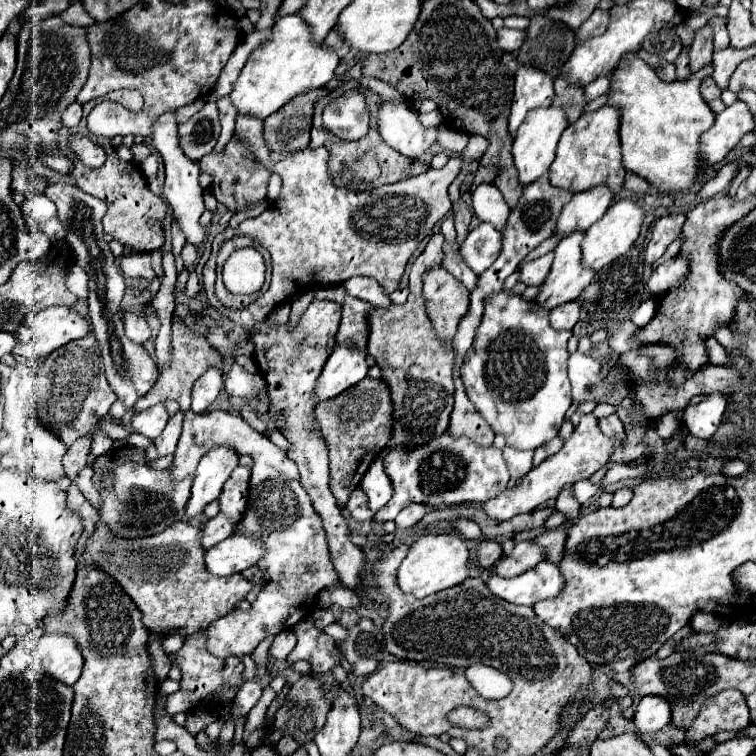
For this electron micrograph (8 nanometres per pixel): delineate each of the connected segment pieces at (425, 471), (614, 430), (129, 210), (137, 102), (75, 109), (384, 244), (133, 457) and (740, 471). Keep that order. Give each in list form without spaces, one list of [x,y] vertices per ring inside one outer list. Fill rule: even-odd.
[[[449,430],[413,450],[395,446],[385,456],[385,474],[391,480],[393,498],[375,514],[375,522],[395,520],[395,516],[411,502],[431,506],[457,506],[471,502],[483,506],[487,500],[501,494],[509,482],[509,470],[499,448],[493,444],[483,446],[467,436],[455,438]]]
[[[617,414],[599,418],[599,428],[601,428],[601,432],[603,432],[605,436],[621,436],[621,438],[625,438],[623,424],[621,424],[621,420],[619,420]]]
[[[95,138],[101,146],[105,146],[107,152],[107,160],[101,168],[89,168],[85,166],[81,160],[73,160],[75,162],[75,170],[71,172],[71,176],[75,178],[75,184],[87,192],[97,196],[99,200],[103,200],[109,208],[109,214],[103,216],[103,228],[107,234],[111,234],[115,240],[119,240],[123,246],[141,250],[141,252],[153,252],[159,250],[161,244],[165,242],[165,232],[159,228],[153,228],[149,222],[155,224],[163,224],[163,218],[167,214],[167,208],[163,208],[163,200],[159,196],[153,196],[143,172],[139,170],[139,166],[135,166],[133,162],[123,162],[117,158],[115,148],[111,146],[109,138]]]
[[[120,89],[107,94],[105,98],[121,103],[131,112],[135,112],[135,108],[143,108],[143,96],[137,90]]]
[[[73,102],[73,104],[63,112],[63,124],[65,124],[67,128],[77,126],[77,124],[81,122],[81,116],[83,116],[81,104],[79,104],[79,102]]]
[[[325,148],[301,150],[275,164],[275,172],[283,178],[283,190],[277,202],[261,216],[243,220],[235,230],[227,228],[213,240],[213,252],[203,268],[203,286],[209,304],[223,316],[243,326],[247,334],[269,314],[273,306],[291,302],[299,288],[315,284],[343,284],[351,276],[375,278],[387,294],[399,288],[405,264],[415,252],[417,244],[431,234],[431,228],[451,210],[447,196],[449,184],[461,170],[463,160],[451,156],[449,162],[435,170],[427,170],[415,178],[387,184],[373,190],[359,190],[357,186],[333,186],[327,174],[329,152]],[[249,236],[269,250],[272,278],[269,290],[245,308],[227,308],[215,296],[215,260],[219,248],[227,238]]]
[[[135,446],[115,448],[95,458],[93,482],[101,492],[101,516],[107,526],[123,538],[143,538],[163,532],[171,522],[183,518],[193,478],[173,480],[169,470],[155,470],[145,460],[145,450]]]
[[[739,458],[727,462],[725,468],[723,468],[723,472],[729,474],[729,476],[743,476],[743,474],[749,472],[749,470],[751,470],[751,466],[749,466],[745,460],[739,460]]]

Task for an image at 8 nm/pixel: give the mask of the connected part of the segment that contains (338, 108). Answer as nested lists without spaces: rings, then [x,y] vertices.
[[[347,90],[323,110],[323,126],[343,138],[359,140],[369,130],[369,108],[359,90]]]

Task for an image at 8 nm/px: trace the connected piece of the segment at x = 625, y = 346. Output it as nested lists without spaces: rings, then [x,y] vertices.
[[[627,320],[627,322],[621,324],[621,328],[619,328],[617,332],[613,332],[613,334],[609,336],[609,348],[613,350],[615,356],[621,356],[623,352],[633,350],[633,348],[643,348],[641,344],[637,344],[637,342],[631,338],[635,330],[637,330],[635,324]]]

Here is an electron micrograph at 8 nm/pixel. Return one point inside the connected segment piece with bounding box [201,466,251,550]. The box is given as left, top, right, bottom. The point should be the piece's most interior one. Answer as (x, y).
(233, 501)

